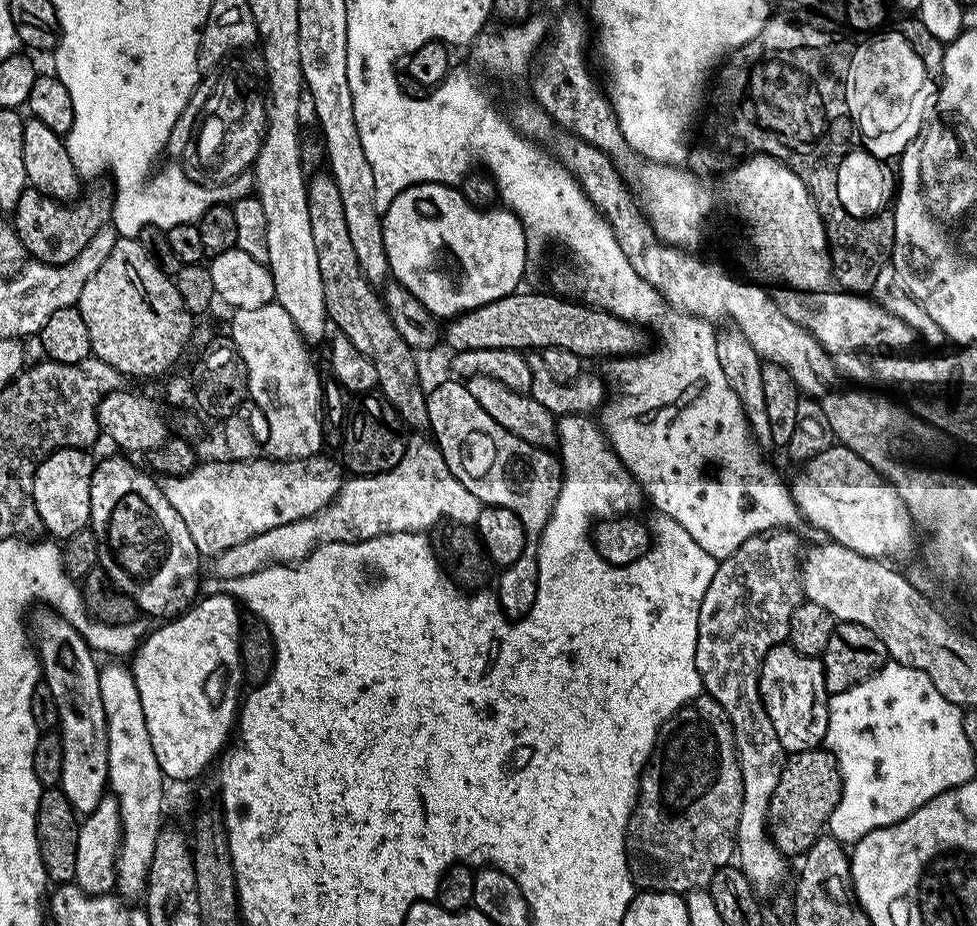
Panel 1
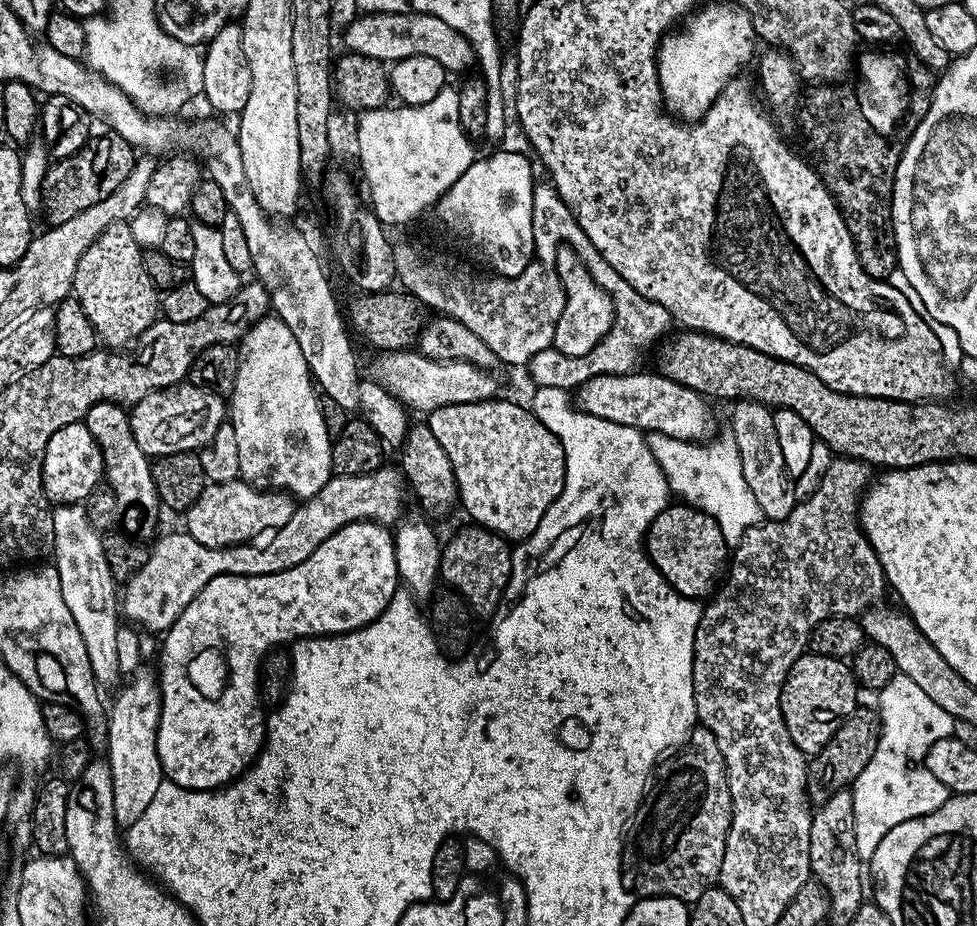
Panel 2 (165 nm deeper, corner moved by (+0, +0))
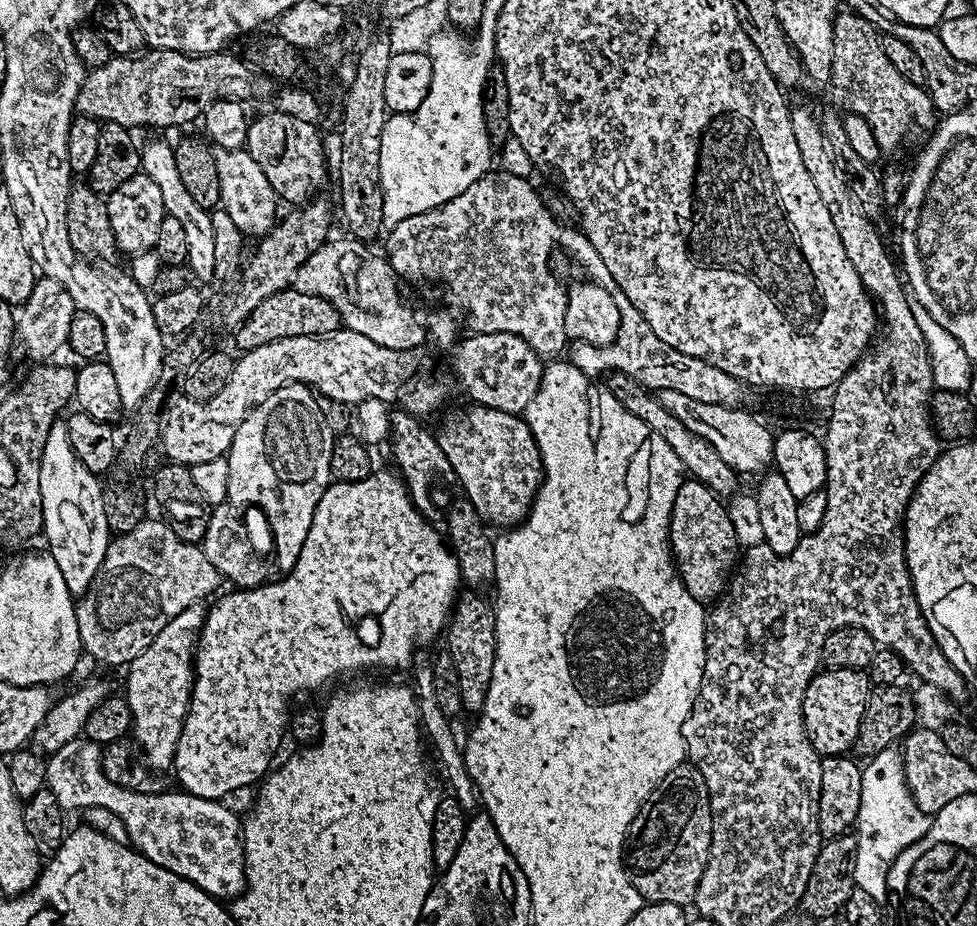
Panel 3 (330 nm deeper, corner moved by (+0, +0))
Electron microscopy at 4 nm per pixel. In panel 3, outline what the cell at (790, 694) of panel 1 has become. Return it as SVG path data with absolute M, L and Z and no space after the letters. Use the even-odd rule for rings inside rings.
M830 668L817 671L806 686L802 702L804 729L808 731L814 750L822 758L825 756L843 756L855 745L860 723L868 705L870 681L867 671L842 670Z

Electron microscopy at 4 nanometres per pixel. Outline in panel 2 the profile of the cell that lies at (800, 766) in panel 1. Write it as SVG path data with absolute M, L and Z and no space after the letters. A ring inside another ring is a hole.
M864 706L857 707L844 720L844 725L822 746L820 752L811 757L808 765L808 799L813 805L819 806L830 798L832 792L845 791L855 784L858 774L866 770L866 762L874 758L874 750L880 737L880 717Z

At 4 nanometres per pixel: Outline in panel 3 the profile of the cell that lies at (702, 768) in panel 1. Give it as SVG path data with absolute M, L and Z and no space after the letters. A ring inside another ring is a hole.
M695 764L674 766L654 789L628 826L624 867L645 902L688 906L695 901L698 882L710 854L712 815L706 782Z

